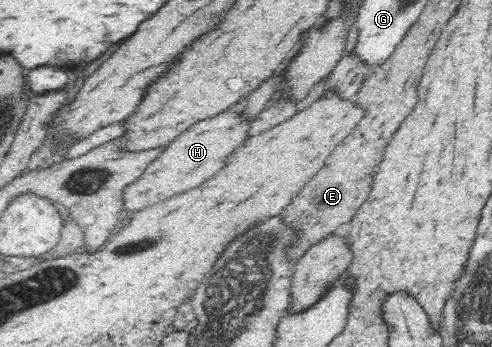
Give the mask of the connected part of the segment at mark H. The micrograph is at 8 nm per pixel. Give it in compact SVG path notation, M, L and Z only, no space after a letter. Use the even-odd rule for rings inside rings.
M232 108L226 114L220 114L216 118L190 126L190 130L184 130L178 138L174 138L174 142L170 142L162 150L162 154L158 154L158 158L154 158L154 162L146 166L146 170L142 172L138 180L130 182L130 186L122 190L124 210L136 212L160 200L172 198L174 194L182 194L194 186L200 186L204 180L216 174L224 166L224 158L236 146L242 144L242 140L246 138L246 130L248 130L248 124L240 122L236 116L236 110Z

